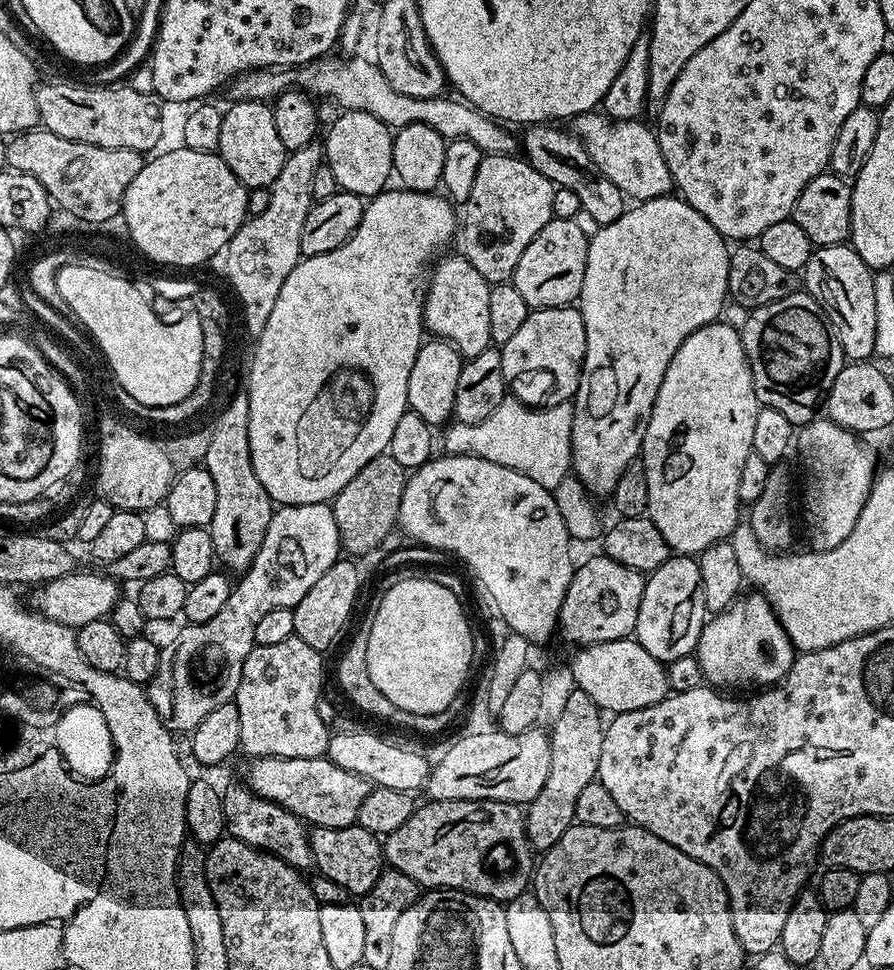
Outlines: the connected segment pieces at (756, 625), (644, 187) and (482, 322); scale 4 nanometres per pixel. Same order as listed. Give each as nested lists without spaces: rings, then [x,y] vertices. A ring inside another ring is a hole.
[[[755,590],[749,593],[737,596],[726,610],[715,613],[696,643],[698,666],[702,666],[705,681],[717,690],[763,690],[778,684],[798,655],[767,598]]]
[[[600,110],[584,112],[582,115],[575,117],[574,120],[576,136],[586,146],[586,154],[590,154],[596,169],[606,178],[610,178],[610,182],[614,182],[614,186],[618,186],[618,190],[622,190],[625,197],[632,202],[643,202],[653,200],[659,196],[666,196],[674,188],[672,175],[662,158],[662,150],[656,141],[655,131],[649,125],[647,128],[643,124],[644,122],[640,118],[634,120],[611,120]]]
[[[444,254],[435,261],[428,278],[428,293],[424,295],[424,327],[433,337],[446,340],[456,345],[456,351],[461,357],[471,358],[482,354],[492,344],[490,334],[490,285],[465,256]]]

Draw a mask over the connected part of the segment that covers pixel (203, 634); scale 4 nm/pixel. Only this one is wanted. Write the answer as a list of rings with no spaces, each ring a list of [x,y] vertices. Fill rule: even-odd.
[[[331,503],[285,504],[273,511],[266,538],[262,538],[262,546],[248,571],[235,581],[230,598],[226,598],[226,606],[222,606],[222,610],[218,610],[218,614],[214,614],[210,622],[185,623],[184,629],[168,645],[165,643],[161,647],[158,674],[154,674],[152,681],[146,685],[146,691],[148,701],[152,703],[158,718],[168,727],[169,732],[190,734],[198,726],[198,722],[202,722],[202,718],[210,714],[210,710],[233,703],[238,682],[242,678],[246,654],[250,654],[250,650],[257,645],[254,629],[262,619],[262,614],[270,614],[270,610],[279,608],[295,608],[298,602],[302,602],[302,598],[306,598],[310,586],[314,586],[314,582],[318,582],[318,578],[322,578],[322,574],[326,574],[326,570],[330,570],[330,566],[334,566],[341,556],[340,531]]]

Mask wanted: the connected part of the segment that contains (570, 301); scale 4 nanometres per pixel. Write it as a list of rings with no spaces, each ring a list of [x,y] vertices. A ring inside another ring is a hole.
[[[553,219],[538,230],[534,242],[526,246],[518,266],[514,270],[511,283],[526,298],[529,309],[566,308],[575,305],[580,298],[582,282],[586,274],[589,237],[582,234],[578,222]]]

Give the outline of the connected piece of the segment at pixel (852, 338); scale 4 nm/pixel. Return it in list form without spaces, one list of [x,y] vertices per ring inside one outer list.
[[[851,243],[825,244],[810,254],[802,270],[802,288],[822,306],[844,351],[845,361],[873,359],[874,346],[874,282],[873,269],[862,262]]]

